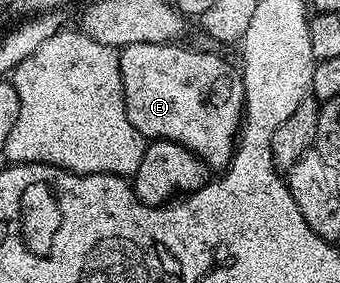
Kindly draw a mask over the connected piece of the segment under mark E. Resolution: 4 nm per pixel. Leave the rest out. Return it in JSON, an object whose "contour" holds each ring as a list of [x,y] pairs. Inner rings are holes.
{"contour":[[[138,43],[137,45],[129,45],[128,47],[122,48],[119,51],[119,68],[121,69],[121,81],[123,82],[123,92],[125,93],[125,109],[129,113],[129,121],[133,121],[133,129],[137,129],[137,133],[141,133],[144,139],[148,141],[154,141],[156,139],[164,139],[165,141],[173,141],[177,145],[181,145],[185,149],[189,149],[195,156],[201,161],[205,161],[205,165],[211,168],[212,172],[219,173],[224,169],[231,166],[231,158],[237,153],[237,140],[239,137],[240,130],[243,125],[245,118],[245,108],[247,106],[247,98],[245,97],[245,89],[243,88],[243,76],[237,70],[236,64],[235,67],[231,63],[226,63],[219,55],[214,55],[211,51],[190,51],[187,47],[179,47],[183,45],[176,45],[175,43]]]}

